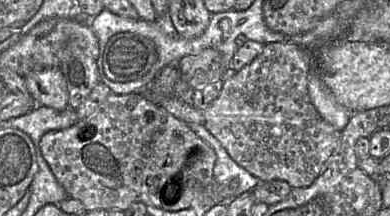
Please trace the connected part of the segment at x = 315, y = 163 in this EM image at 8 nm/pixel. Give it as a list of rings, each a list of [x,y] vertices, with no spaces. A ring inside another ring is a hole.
[[[274,42],[265,44],[262,52],[248,65],[237,71],[234,76],[224,81],[219,96],[206,108],[196,109],[190,104],[185,103],[177,97],[154,98],[150,95],[150,91],[141,93],[148,96],[156,104],[165,109],[168,113],[187,124],[196,123],[203,125],[223,146],[229,156],[250,174],[257,177],[261,181],[282,180],[287,182],[292,188],[305,188],[310,186],[321,173],[324,164],[335,151],[340,141],[340,133],[332,124],[325,121],[315,107],[312,105],[308,94],[308,75],[311,68],[310,59],[314,50],[311,47],[302,48],[290,42]]]

